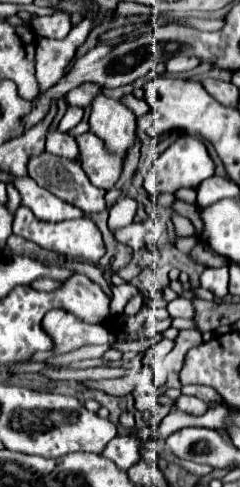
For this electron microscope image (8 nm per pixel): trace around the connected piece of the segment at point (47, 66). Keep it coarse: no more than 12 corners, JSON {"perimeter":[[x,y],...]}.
{"perimeter":[[98,22],[74,26],[64,40],[42,38],[36,50],[40,92],[54,86]]}

